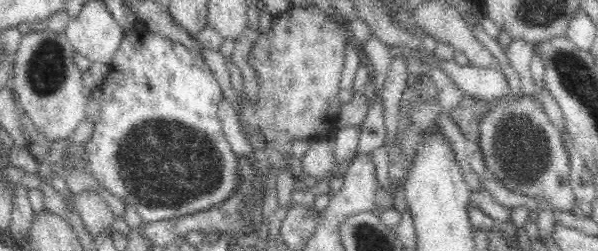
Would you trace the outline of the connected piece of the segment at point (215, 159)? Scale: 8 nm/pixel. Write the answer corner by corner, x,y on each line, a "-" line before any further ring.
135,21
127,31
123,31
123,38
120,42
113,60
107,65
107,78
100,87
99,102
101,103
101,116
94,124
92,136
88,145
89,167
88,171
94,174
99,183
110,191
116,198
122,199
137,209
140,218
144,222
158,222
167,218
182,218
192,213
202,213
214,207
220,207
228,199
232,199
238,187
240,187
240,175
238,170
238,157
231,148
228,139
223,132
221,117
218,115
218,104
223,98
222,88
218,80
212,76
212,70
205,60
192,53
191,48
172,41
161,33
154,33
148,25
142,21

